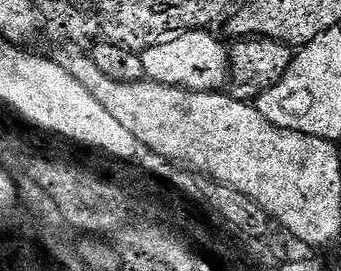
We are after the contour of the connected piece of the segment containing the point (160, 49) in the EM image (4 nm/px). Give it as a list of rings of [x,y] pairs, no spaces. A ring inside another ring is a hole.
[[[210,29],[184,30],[142,51],[143,72],[150,81],[193,92],[219,92],[227,82],[229,50],[211,35]]]

